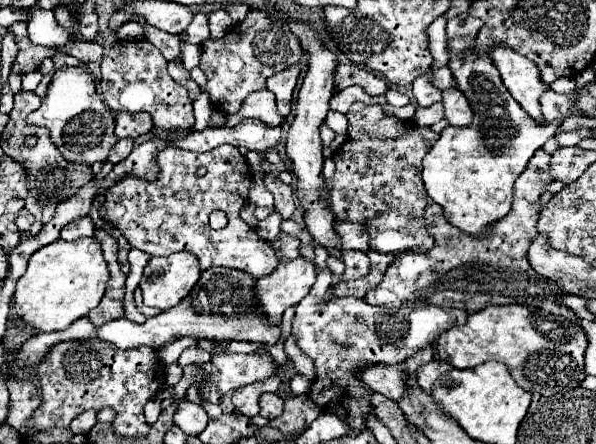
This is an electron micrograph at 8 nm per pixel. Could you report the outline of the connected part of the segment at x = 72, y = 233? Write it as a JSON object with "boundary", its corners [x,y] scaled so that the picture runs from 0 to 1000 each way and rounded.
{"boundary":[[[136,489],[122,502],[116,502],[112,511],[102,516],[102,538],[106,543],[126,543],[133,534],[156,534],[156,520],[159,520],[159,507],[149,489]]]}

